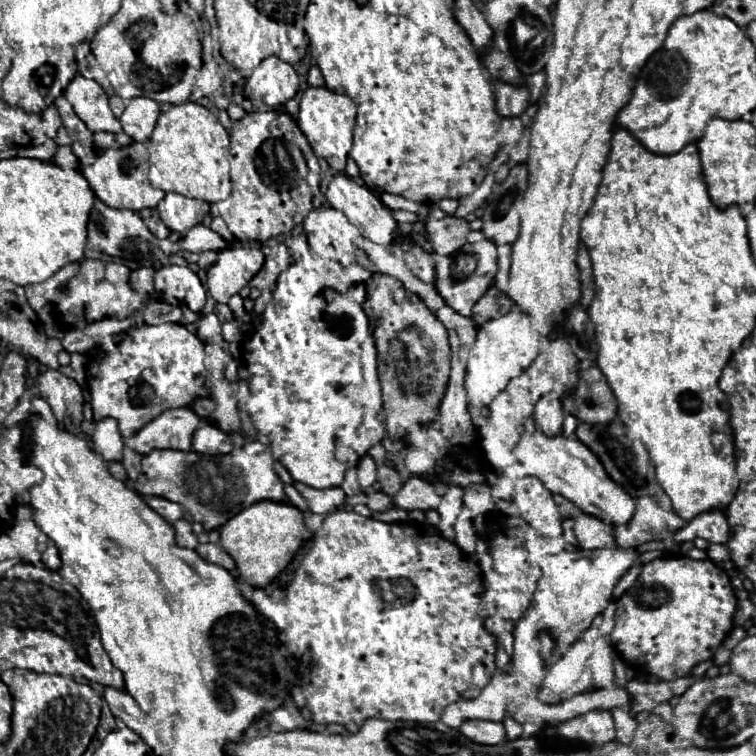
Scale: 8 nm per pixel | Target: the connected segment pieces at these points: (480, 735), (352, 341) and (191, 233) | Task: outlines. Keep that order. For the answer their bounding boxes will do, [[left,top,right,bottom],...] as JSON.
[[459,720,505,744],[243,254,386,490],[179,224,227,254]]

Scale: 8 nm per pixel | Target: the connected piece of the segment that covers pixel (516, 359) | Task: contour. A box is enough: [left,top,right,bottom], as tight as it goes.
[465,310,541,408]

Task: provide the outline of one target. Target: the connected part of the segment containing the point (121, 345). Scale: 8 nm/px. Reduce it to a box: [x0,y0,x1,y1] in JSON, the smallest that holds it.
[89,324,207,436]

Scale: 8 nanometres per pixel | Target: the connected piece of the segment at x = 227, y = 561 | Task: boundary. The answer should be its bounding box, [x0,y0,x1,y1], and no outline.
[195,542,235,572]

